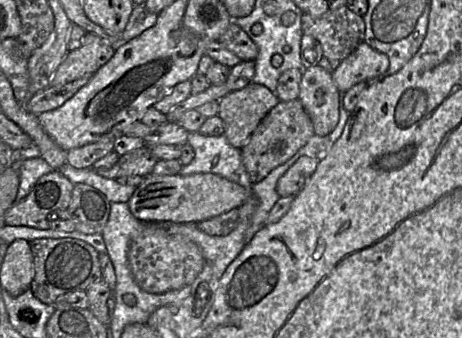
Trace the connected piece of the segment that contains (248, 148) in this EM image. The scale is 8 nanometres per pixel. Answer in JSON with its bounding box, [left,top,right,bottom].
[241,99,313,184]

